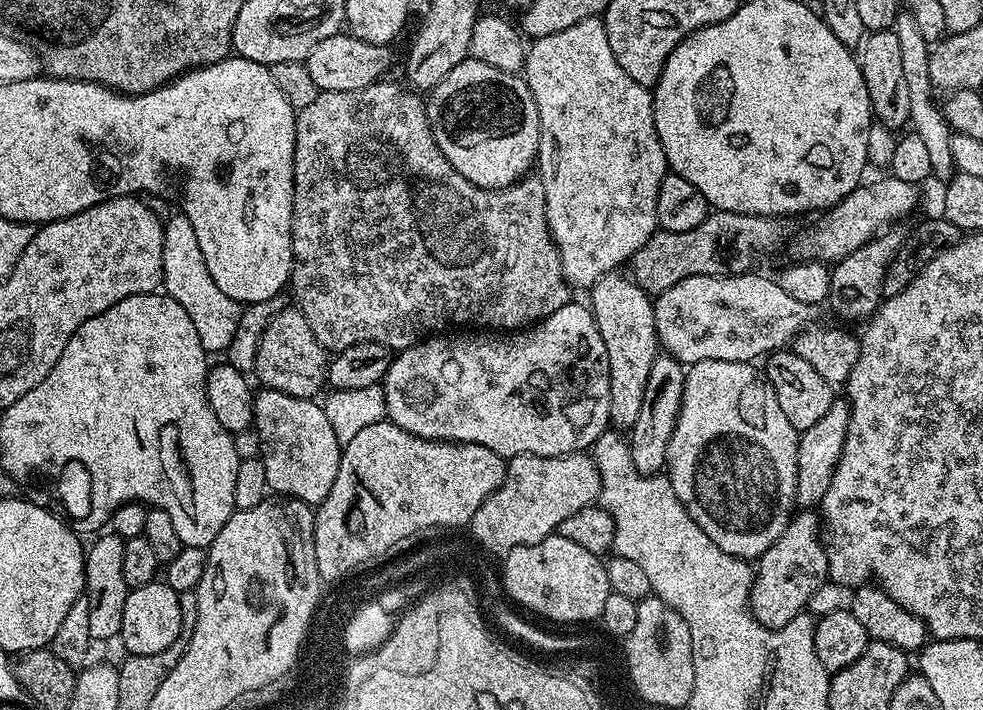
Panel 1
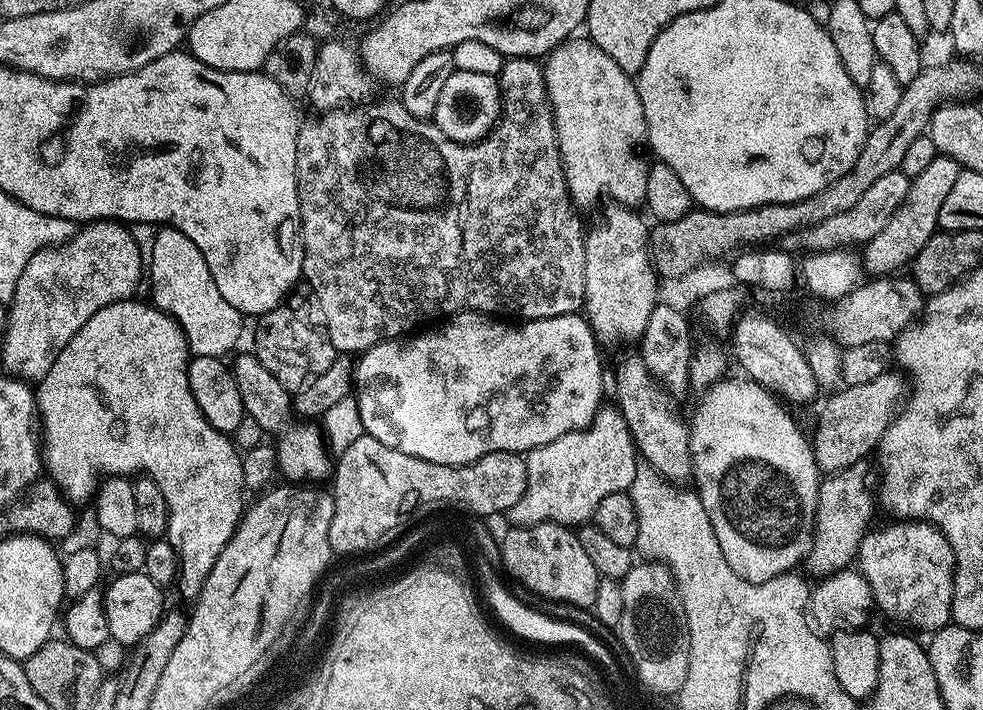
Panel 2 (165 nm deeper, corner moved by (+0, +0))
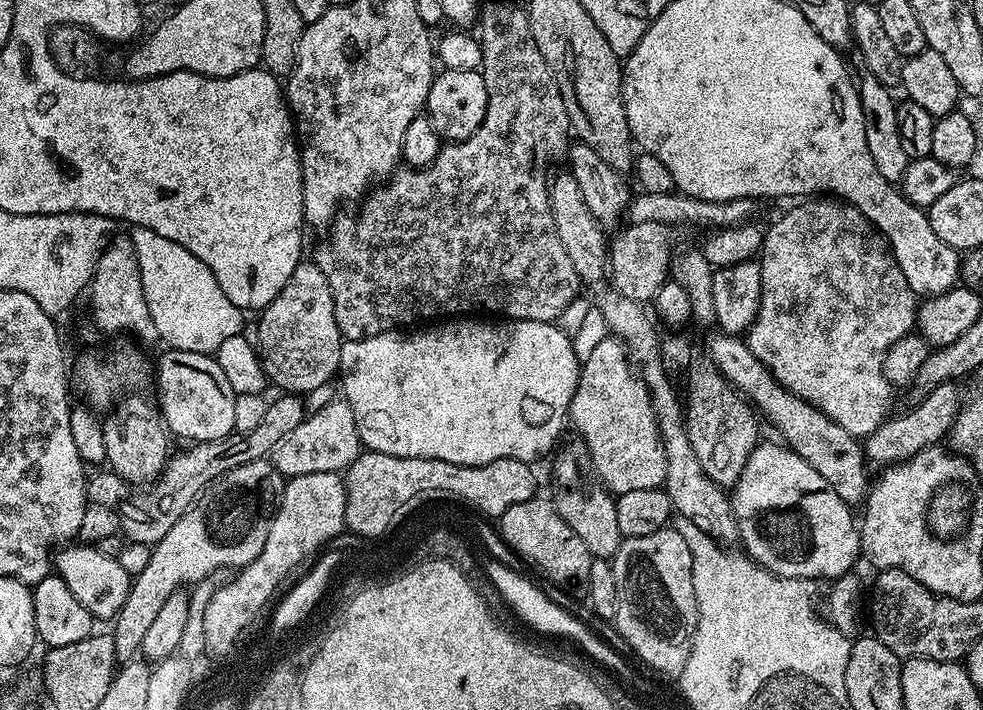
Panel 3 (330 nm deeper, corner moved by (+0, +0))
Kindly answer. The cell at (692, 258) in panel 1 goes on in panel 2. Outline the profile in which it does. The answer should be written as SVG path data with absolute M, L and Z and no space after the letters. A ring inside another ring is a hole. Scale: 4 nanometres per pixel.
M897 170L885 174L866 189L866 194L862 194L862 198L855 206L850 206L846 214L834 214L834 218L826 218L826 222L811 224L808 228L789 233L783 237L783 247L793 254L808 254L826 249L863 246L874 238L874 234L878 234L878 230L882 230L882 226L886 226L886 222L890 222L890 218L894 218L898 206L906 202L911 186L912 181L905 172Z

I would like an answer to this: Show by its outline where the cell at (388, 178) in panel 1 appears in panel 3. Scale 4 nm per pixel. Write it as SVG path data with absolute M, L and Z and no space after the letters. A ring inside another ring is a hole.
M492 4L485 12L483 9L478 24L479 28L481 27L480 32L478 31L478 39L483 60L482 75L488 87L486 114L478 130L474 130L474 134L470 134L470 138L465 140L445 143L434 158L434 162L430 162L425 168L401 167L383 181L382 186L373 187L363 197L359 205L361 206L360 213L357 216L341 215L331 225L327 233L329 234L328 241L317 250L314 256L314 263L320 267L322 274L326 274L326 282L334 298L334 318L338 322L338 330L344 340L365 340L383 332L403 329L405 326L416 326L421 322L436 322L441 318L460 318L465 314L491 314L496 318L510 320L556 322L559 321L566 306L581 295L580 275L574 270L574 265L570 262L566 250L562 250L562 242L558 242L558 230L554 226L548 197L549 181L546 176L544 180L544 167L555 156L563 157L570 147L570 125L566 114L566 102L558 90L558 82L550 66L546 66L546 58L542 58L542 50L538 50L538 42L534 42L534 34L530 34L528 14L523 7L515 8L512 4Z

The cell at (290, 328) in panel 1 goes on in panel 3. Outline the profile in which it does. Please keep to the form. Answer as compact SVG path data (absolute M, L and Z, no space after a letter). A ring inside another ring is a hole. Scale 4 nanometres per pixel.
M301 262L290 274L288 284L259 313L260 325L256 328L254 344L258 349L264 373L272 384L276 383L280 390L288 394L306 394L314 390L314 386L329 383L340 370L340 346L342 337L338 330L338 322L334 318L334 298L330 286L326 282L326 274L314 262Z

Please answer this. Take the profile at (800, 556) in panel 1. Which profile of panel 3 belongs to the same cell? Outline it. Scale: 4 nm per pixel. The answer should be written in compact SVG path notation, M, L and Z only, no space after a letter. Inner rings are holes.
M955 383L943 384L934 390L930 390L930 394L919 397L909 412L904 412L901 416L893 415L878 426L878 430L874 430L874 434L870 434L863 441L865 461L869 465L875 466L877 469L883 470L891 465L900 464L903 460L908 460L914 454L921 452L923 448L935 445L937 442L949 435L952 423L956 420L956 416L960 413L962 407L962 396L960 400L960 392Z

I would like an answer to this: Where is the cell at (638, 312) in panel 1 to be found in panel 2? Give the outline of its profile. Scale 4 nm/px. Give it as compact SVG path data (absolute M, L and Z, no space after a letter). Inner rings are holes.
M605 203L595 213L596 221L590 224L584 238L586 294L583 311L597 341L604 346L620 344L623 340L639 341L658 303L658 277L650 251L650 224L636 212L639 211L627 204Z

